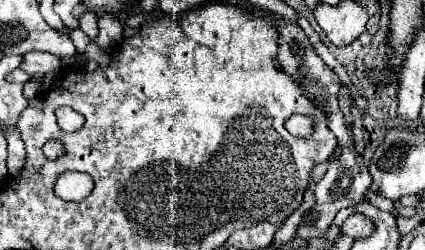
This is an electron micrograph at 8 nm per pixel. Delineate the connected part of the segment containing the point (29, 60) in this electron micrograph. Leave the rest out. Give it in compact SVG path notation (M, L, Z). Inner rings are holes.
M31 52L31 54L25 54L23 58L25 58L25 62L23 62L21 70L25 70L29 76L43 76L51 70L61 68L61 60L51 54L45 54L45 52Z

